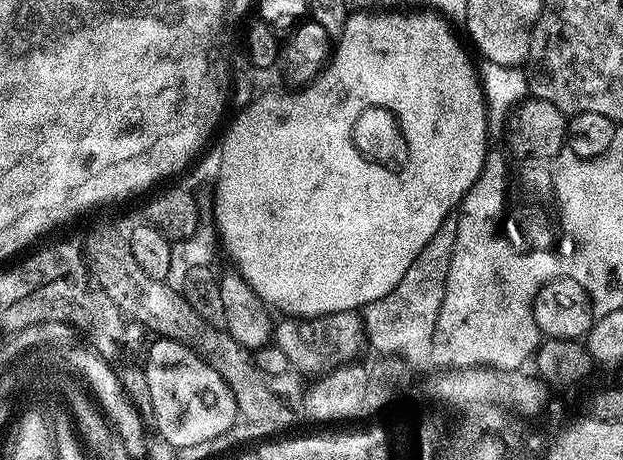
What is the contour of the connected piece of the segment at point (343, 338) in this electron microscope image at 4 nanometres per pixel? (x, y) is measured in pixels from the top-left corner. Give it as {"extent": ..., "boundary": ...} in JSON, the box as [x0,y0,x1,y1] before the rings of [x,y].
{"extent":[274,311,367,377],"boundary":[[[342,311],[336,315],[320,315],[318,319],[283,317],[276,324],[274,346],[289,357],[292,368],[300,376],[322,377],[339,367],[354,364],[367,343],[367,330],[363,328],[363,316],[359,311]]]}

